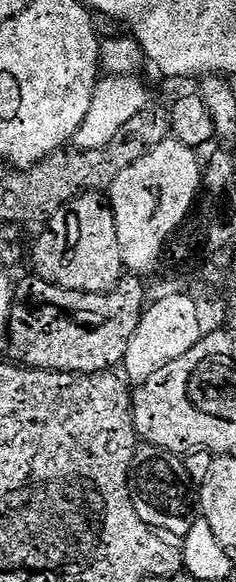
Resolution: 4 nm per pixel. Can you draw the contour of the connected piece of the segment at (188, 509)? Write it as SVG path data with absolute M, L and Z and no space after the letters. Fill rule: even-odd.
M144 444L137 449L128 473L128 487L134 500L134 512L142 516L147 526L176 540L183 540L198 518L198 506L194 501L194 482L192 486L192 478L188 475L188 466L184 462L187 461L181 455Z

